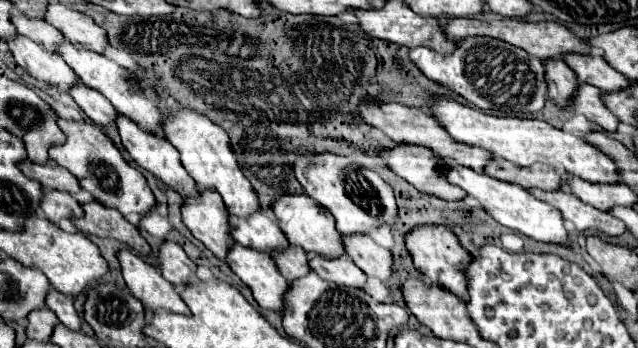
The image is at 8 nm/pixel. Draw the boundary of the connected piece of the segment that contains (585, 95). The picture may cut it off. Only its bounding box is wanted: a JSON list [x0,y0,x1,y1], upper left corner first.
[574,84,620,132]

